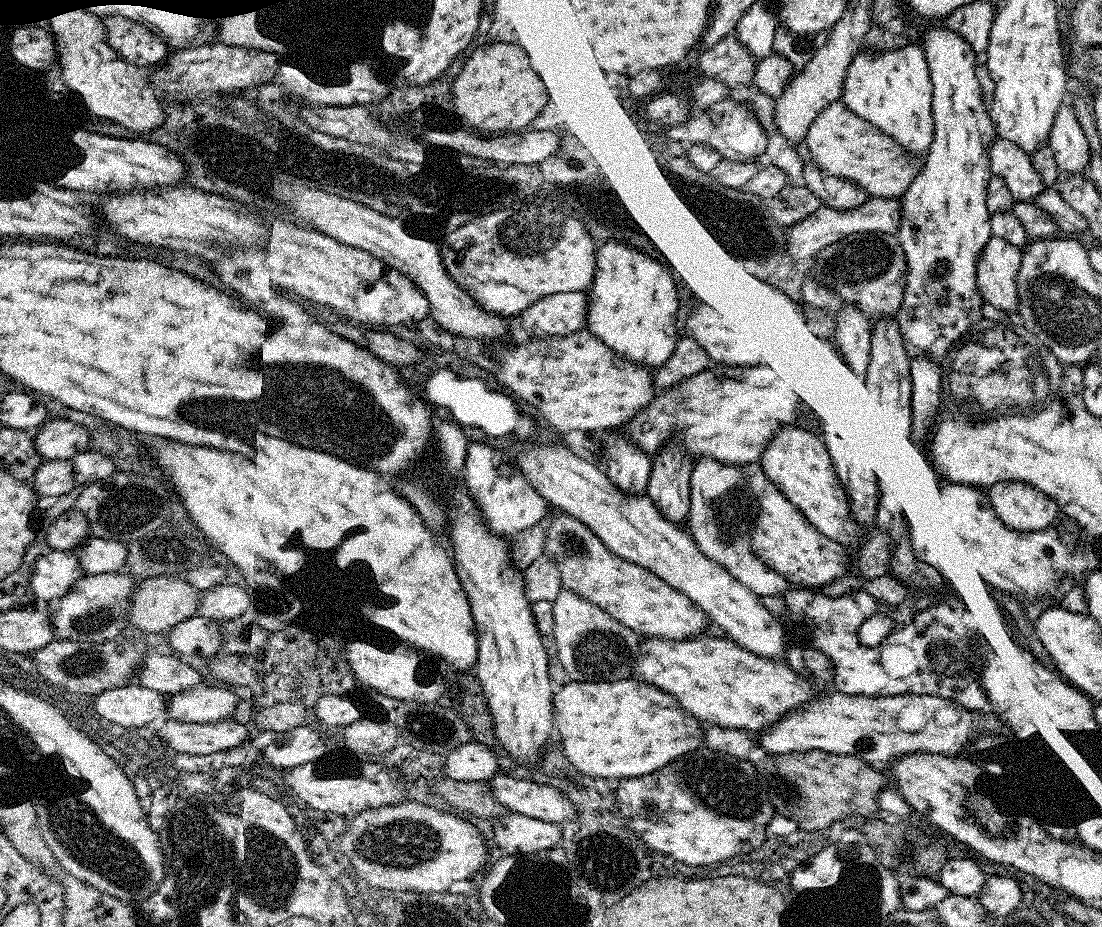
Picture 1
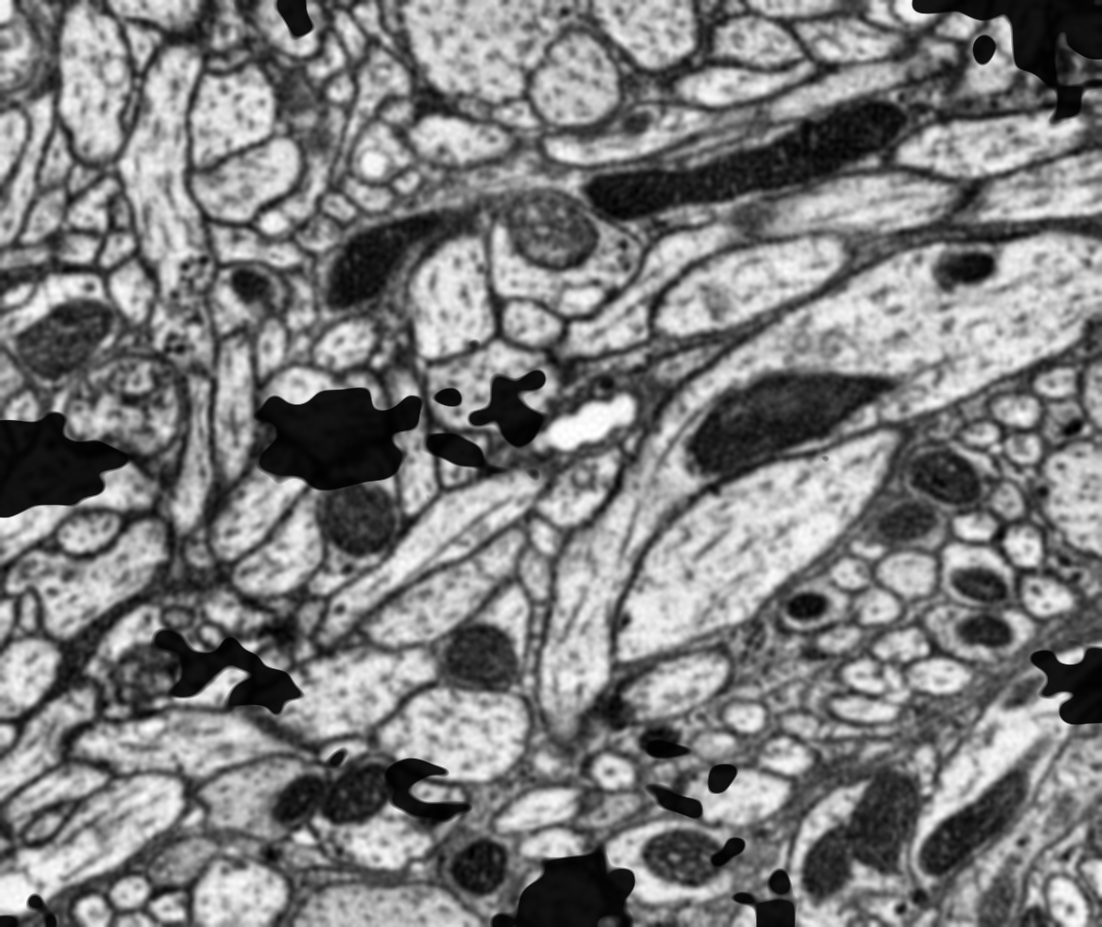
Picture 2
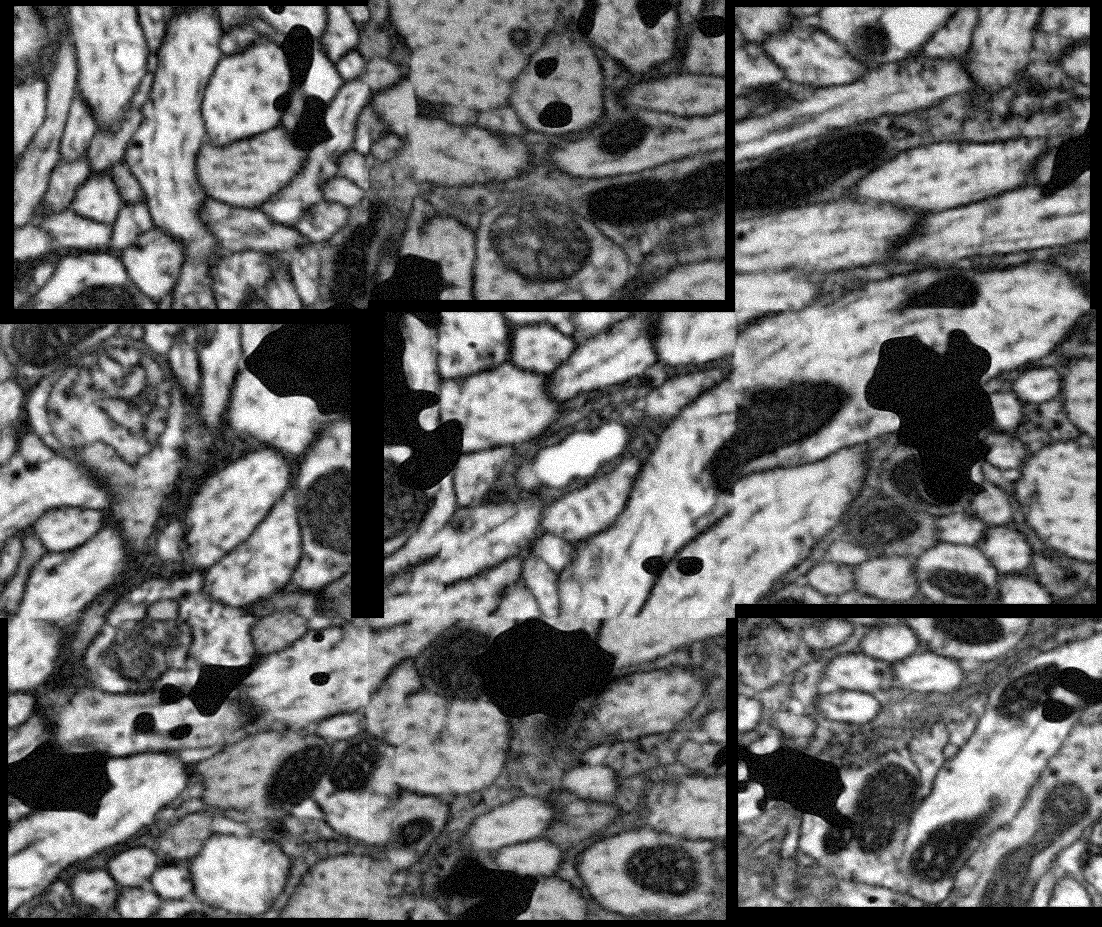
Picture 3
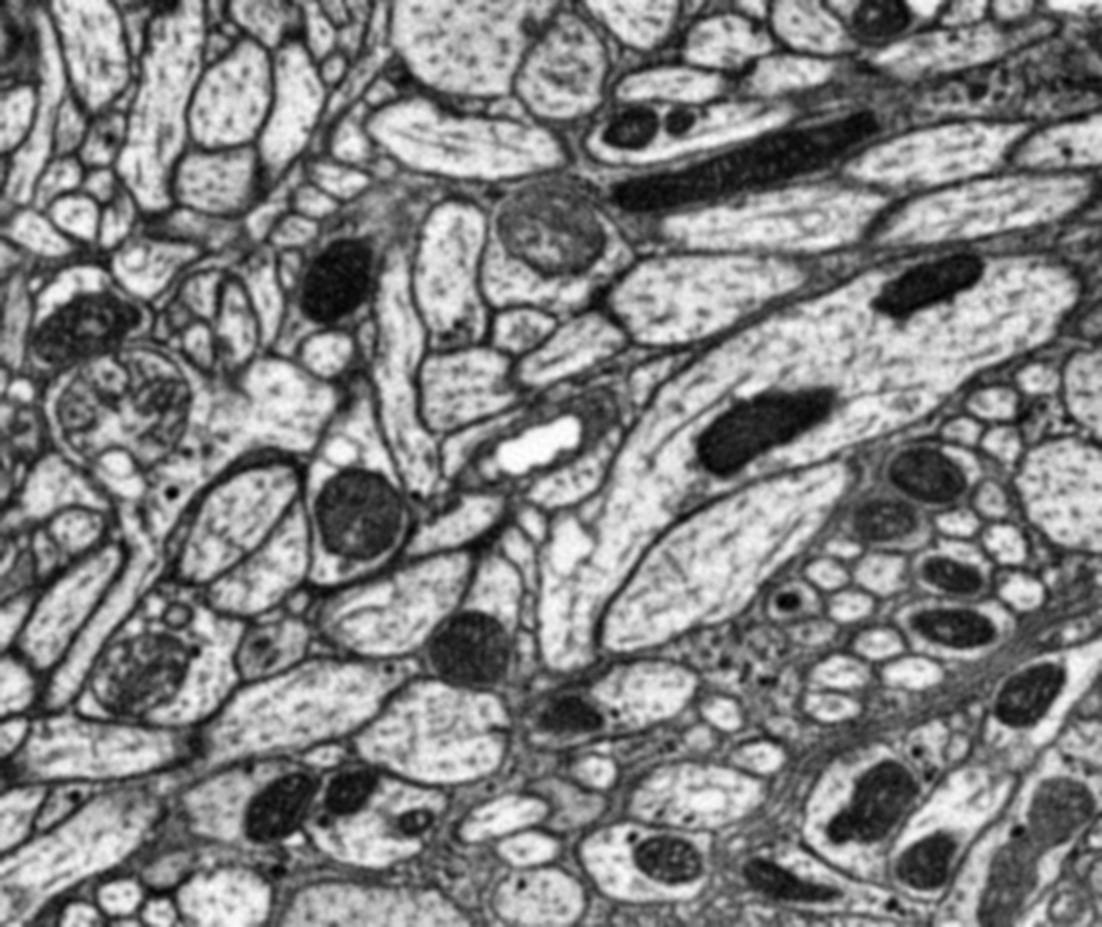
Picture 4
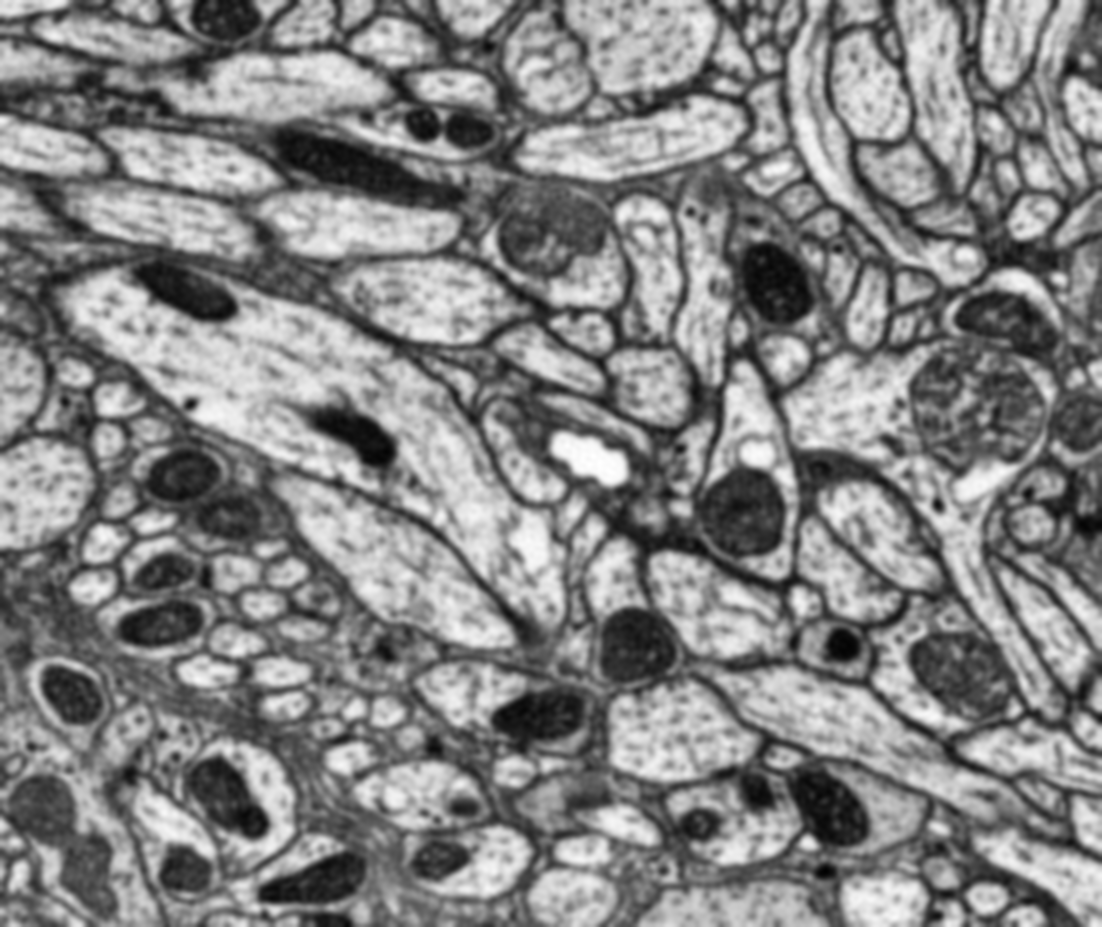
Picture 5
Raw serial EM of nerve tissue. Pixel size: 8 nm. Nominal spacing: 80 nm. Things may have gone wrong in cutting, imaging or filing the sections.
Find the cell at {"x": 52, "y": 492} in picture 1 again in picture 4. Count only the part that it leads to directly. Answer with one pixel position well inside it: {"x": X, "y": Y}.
{"x": 1000, "y": 442}

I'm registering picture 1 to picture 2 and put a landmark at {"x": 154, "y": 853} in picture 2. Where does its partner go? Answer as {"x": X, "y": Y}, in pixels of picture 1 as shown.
{"x": 942, "y": 841}

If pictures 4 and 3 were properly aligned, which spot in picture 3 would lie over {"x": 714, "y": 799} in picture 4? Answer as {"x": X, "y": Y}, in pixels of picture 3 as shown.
{"x": 703, "y": 810}

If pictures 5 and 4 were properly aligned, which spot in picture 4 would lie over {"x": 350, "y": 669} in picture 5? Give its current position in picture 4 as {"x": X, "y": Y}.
{"x": 751, "y": 669}

